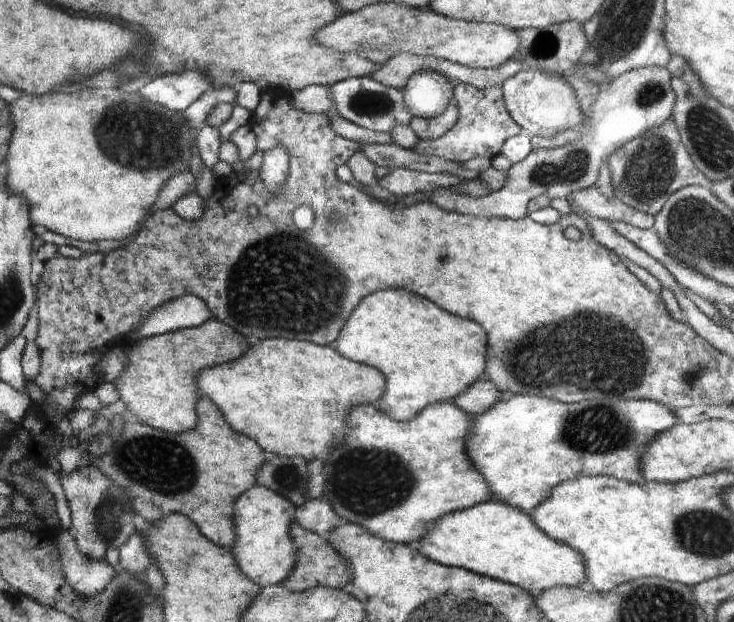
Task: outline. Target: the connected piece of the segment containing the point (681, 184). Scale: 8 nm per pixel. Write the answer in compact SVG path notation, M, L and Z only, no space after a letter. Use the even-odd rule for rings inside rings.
M671 116L658 125L623 144L607 158L611 170L612 196L628 206L655 217L678 189L704 186L712 190L713 181L706 178L681 140L677 124Z

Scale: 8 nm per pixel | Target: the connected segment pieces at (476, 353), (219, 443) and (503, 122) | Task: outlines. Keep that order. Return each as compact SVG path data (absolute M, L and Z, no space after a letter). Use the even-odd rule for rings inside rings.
M384 290L364 298L348 330L333 345L347 359L384 370L387 390L376 406L389 417L411 421L427 406L454 401L485 377L486 330L472 320L444 312L434 302L408 290ZM484 336L484 348L482 348Z
M204 396L204 398L199 399L199 402L197 403L197 414L197 417L199 418L197 428L188 431L187 433L169 433L168 431L155 429L144 423L126 423L119 440L112 446L112 448L110 448L108 454L104 454L104 456L101 457L95 457L86 452L82 452L80 459L81 466L94 465L97 469L101 470L101 473L104 473L108 478L110 478L112 482L115 482L120 490L124 489L127 492L127 495L134 499L131 500L131 505L133 506L135 514L139 514L144 518L144 520L148 520L150 524L154 525L157 521L162 521L174 513L183 514L188 518L191 518L192 522L196 523L196 526L205 537L208 537L212 542L215 542L221 547L231 550L237 541L237 532L235 531L235 502L242 494L246 493L248 489L252 489L256 486L257 475L260 473L261 467L264 466L264 454L266 454L266 452L264 452L259 443L254 439L251 439L248 435L242 434L240 431L233 429L233 426L229 425L226 418L224 418L223 412L211 401L210 398Z
M462 83L455 84L454 100L457 102L459 110L459 119L455 126L436 140L420 139L418 145L412 147L413 151L416 151L417 153L424 153L425 155L436 155L440 158L446 159L447 161L452 161L453 163L460 162L460 164L462 161L467 161L468 159L476 156L483 156L484 158L492 160L494 157L502 153L504 144L510 138L523 132L519 123L511 117L511 113L506 107L503 88L500 85L479 89L472 85Z

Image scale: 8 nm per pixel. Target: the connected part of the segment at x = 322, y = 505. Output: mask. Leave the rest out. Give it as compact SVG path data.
M310 499L295 507L294 524L298 523L309 531L328 539L338 524L342 523L332 505L324 499Z

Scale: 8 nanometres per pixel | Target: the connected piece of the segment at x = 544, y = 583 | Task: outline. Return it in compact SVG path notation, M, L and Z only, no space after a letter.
M490 500L465 511L457 511L441 517L435 528L414 547L433 561L447 567L458 567L476 574L512 583L532 594L541 594L557 586L586 587L587 564L585 556L568 543L553 539L540 528L535 520L520 507Z

